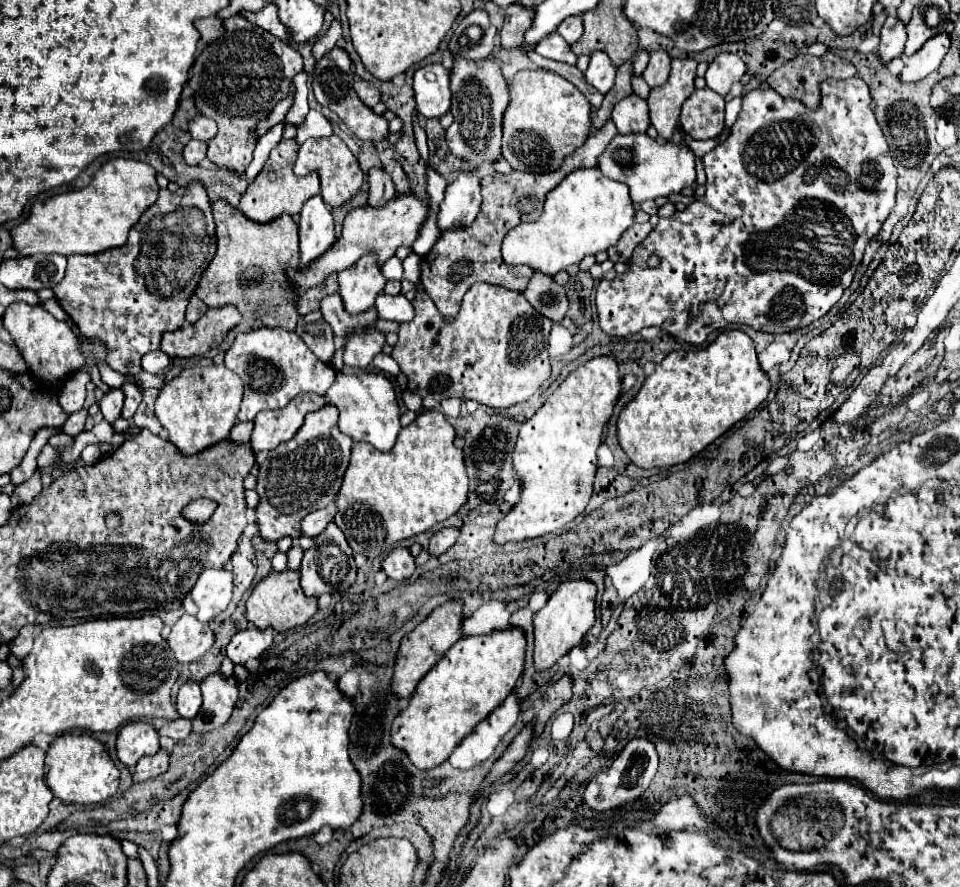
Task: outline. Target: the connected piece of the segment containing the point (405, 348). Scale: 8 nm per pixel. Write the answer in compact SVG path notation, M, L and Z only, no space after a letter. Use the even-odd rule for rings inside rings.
M475 283L465 295L455 323L447 323L443 315L439 315L433 299L425 291L417 291L411 305L415 309L415 317L407 323L399 323L399 339L391 353L401 371L407 375L409 391L421 397L433 397L435 401L457 397L473 399L493 409L507 409L527 401L549 379L551 365L545 343L551 331L551 321L539 315L521 293L489 283Z

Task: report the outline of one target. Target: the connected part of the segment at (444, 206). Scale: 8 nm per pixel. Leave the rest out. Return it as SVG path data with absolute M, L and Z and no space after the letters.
M459 171L457 177L447 185L445 197L439 205L437 227L439 233L467 227L475 221L481 207L481 179L475 173Z

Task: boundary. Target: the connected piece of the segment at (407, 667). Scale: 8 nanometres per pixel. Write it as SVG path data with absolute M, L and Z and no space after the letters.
M447 601L441 607L433 609L429 617L419 623L411 633L407 633L401 639L397 657L395 657L395 667L393 667L393 679L391 679L391 693L397 695L399 699L411 697L417 683L423 679L423 675L441 659L443 653L451 649L455 641L461 639L461 601Z

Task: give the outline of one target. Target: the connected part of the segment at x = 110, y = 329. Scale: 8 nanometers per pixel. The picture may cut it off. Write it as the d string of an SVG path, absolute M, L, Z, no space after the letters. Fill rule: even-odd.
M191 183L187 187L179 187L175 193L171 193L169 189L161 189L159 199L147 211L143 211L139 223L133 225L127 245L107 249L97 255L69 255L67 273L63 281L53 287L53 291L59 305L65 309L65 313L71 317L71 321L79 327L79 331L85 337L97 337L103 339L103 343L107 343L107 365L125 375L137 375L141 371L141 357L161 347L161 335L165 331L177 331L185 323L187 303L193 297L203 271L215 257L215 251L215 223L211 213L211 201L207 199L205 187L199 183ZM155 215L161 215L163 227L155 229L161 231L161 239L159 235L153 237L155 247L149 247L149 223Z

